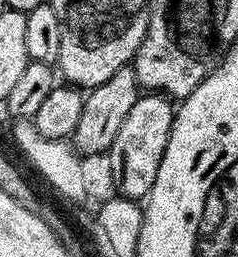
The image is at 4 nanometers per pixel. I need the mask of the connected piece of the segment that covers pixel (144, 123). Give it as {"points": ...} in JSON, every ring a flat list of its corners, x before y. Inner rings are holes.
{"points":[[160,94,138,95,108,150,116,195,138,202,148,197,151,186,155,186,155,174,159,174,159,162,163,162,167,150,167,138,171,138,174,111,174,105]]}

